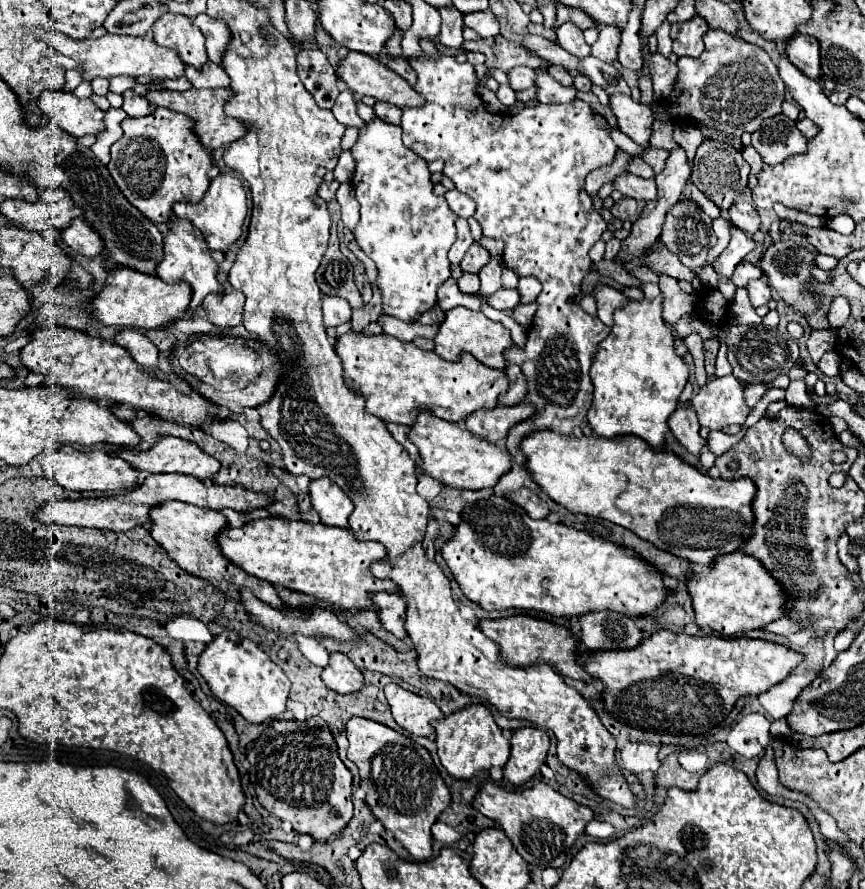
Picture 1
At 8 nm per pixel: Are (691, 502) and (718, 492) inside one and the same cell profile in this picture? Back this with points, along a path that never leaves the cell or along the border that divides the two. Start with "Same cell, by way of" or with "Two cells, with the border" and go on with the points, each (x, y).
Same cell, by way of (704, 496)

